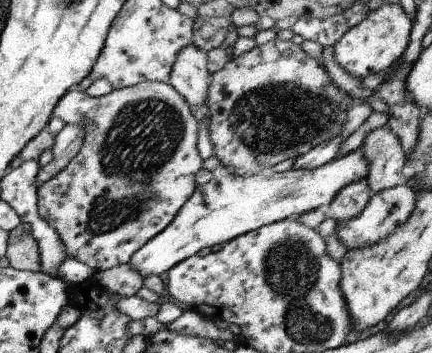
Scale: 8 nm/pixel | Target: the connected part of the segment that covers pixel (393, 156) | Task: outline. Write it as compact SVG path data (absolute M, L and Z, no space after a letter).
M388 126L370 131L359 149L368 165L364 180L371 194L405 183L406 179L400 171L406 157L396 141L396 135L390 133Z

